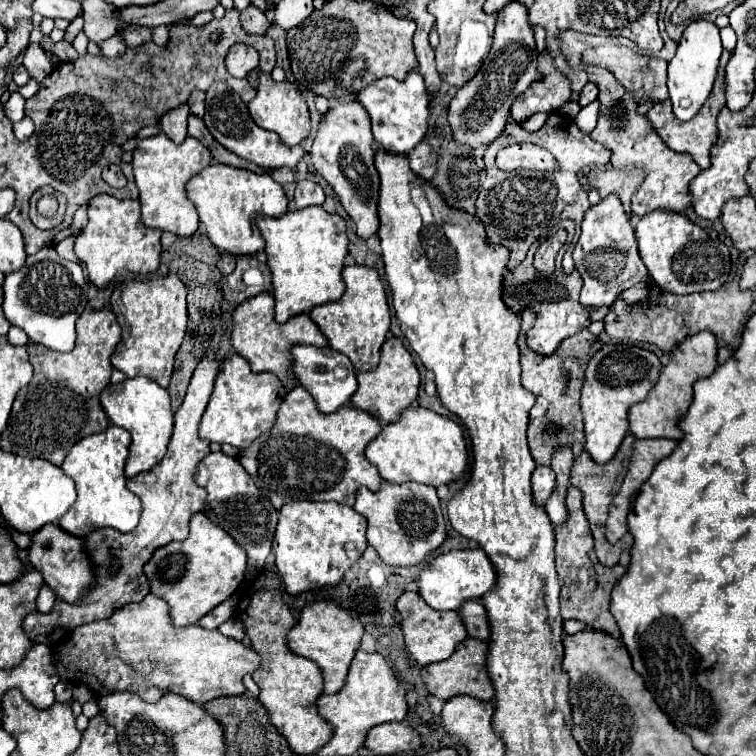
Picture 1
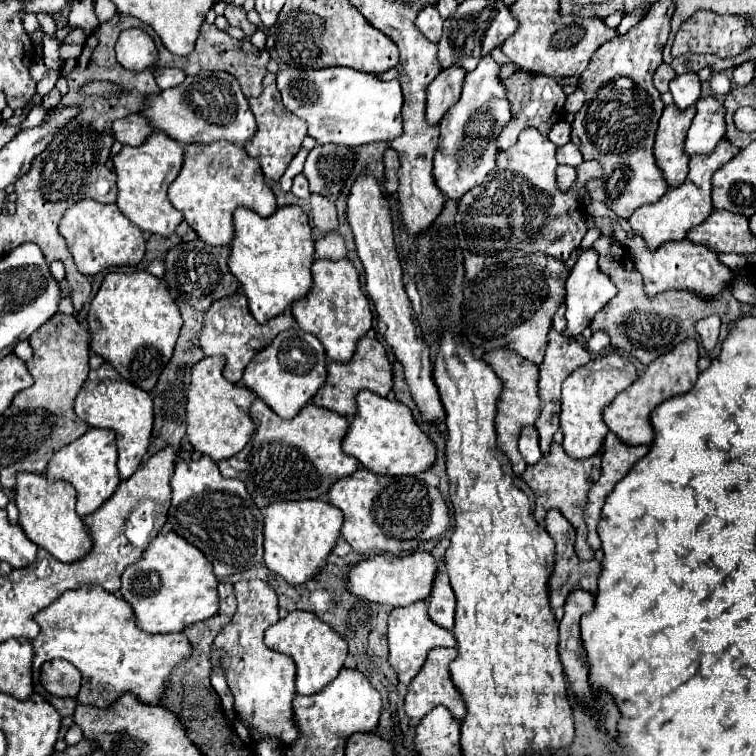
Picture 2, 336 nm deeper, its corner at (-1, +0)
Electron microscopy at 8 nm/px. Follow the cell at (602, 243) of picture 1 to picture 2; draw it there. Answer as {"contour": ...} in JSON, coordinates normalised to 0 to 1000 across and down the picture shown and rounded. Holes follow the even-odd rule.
{"contour":[[[776,328],[766,336],[753,368],[750,368],[750,394],[747,394],[747,402],[750,402],[750,413],[747,413],[747,421],[750,421],[750,442],[753,444],[763,444],[769,442],[784,423],[784,418],[800,407],[800,402],[816,389],[816,381],[813,376],[808,373],[808,368],[792,354],[792,333],[787,328]]]}

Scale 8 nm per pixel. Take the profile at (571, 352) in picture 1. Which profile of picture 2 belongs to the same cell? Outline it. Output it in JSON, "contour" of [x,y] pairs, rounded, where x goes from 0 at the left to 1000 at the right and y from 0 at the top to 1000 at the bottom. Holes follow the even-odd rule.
{"contour":[[[657,460],[657,463],[649,463],[639,471],[642,479],[649,481],[649,487],[655,489],[655,495],[665,503],[665,519],[663,519],[663,532],[657,534],[657,553],[655,553],[655,566],[657,566],[657,587],[663,590],[663,595],[671,601],[671,606],[676,608],[679,614],[679,624],[684,630],[689,630],[697,619],[694,608],[689,606],[687,595],[684,595],[684,585],[687,585],[687,577],[689,577],[689,569],[694,563],[705,563],[708,556],[713,553],[716,548],[716,526],[713,526],[713,519],[710,519],[710,503],[713,503],[713,487],[694,476],[694,474],[687,474],[687,468],[676,466],[673,460]]]}

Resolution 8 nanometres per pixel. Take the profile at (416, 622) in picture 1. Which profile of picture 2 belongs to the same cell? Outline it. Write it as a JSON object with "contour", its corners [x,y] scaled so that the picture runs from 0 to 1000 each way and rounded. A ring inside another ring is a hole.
{"contour":[[[549,796],[549,799],[536,802],[536,804],[520,804],[520,810],[515,812],[512,847],[515,847],[515,878],[520,881],[520,886],[528,894],[528,902],[533,902],[533,905],[541,905],[544,897],[557,886],[557,881],[565,873],[565,865],[573,857],[604,854],[604,847],[597,836],[591,836],[589,831],[570,823],[562,796]]]}

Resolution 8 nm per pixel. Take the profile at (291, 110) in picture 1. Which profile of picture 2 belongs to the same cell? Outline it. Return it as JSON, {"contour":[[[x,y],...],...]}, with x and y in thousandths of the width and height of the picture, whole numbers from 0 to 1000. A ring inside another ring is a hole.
{"contour":[[[356,95],[348,103],[348,124],[343,130],[332,130],[329,138],[332,138],[332,146],[335,146],[337,156],[340,156],[343,172],[340,172],[337,183],[332,183],[329,190],[324,190],[324,198],[335,212],[340,212],[345,217],[345,225],[348,225],[353,238],[369,241],[369,235],[380,225],[388,206],[396,201],[401,183],[406,180],[403,159],[398,159],[388,148],[377,146],[377,140],[372,135],[372,124],[369,124],[369,119],[364,114],[364,101],[356,98]]]}

